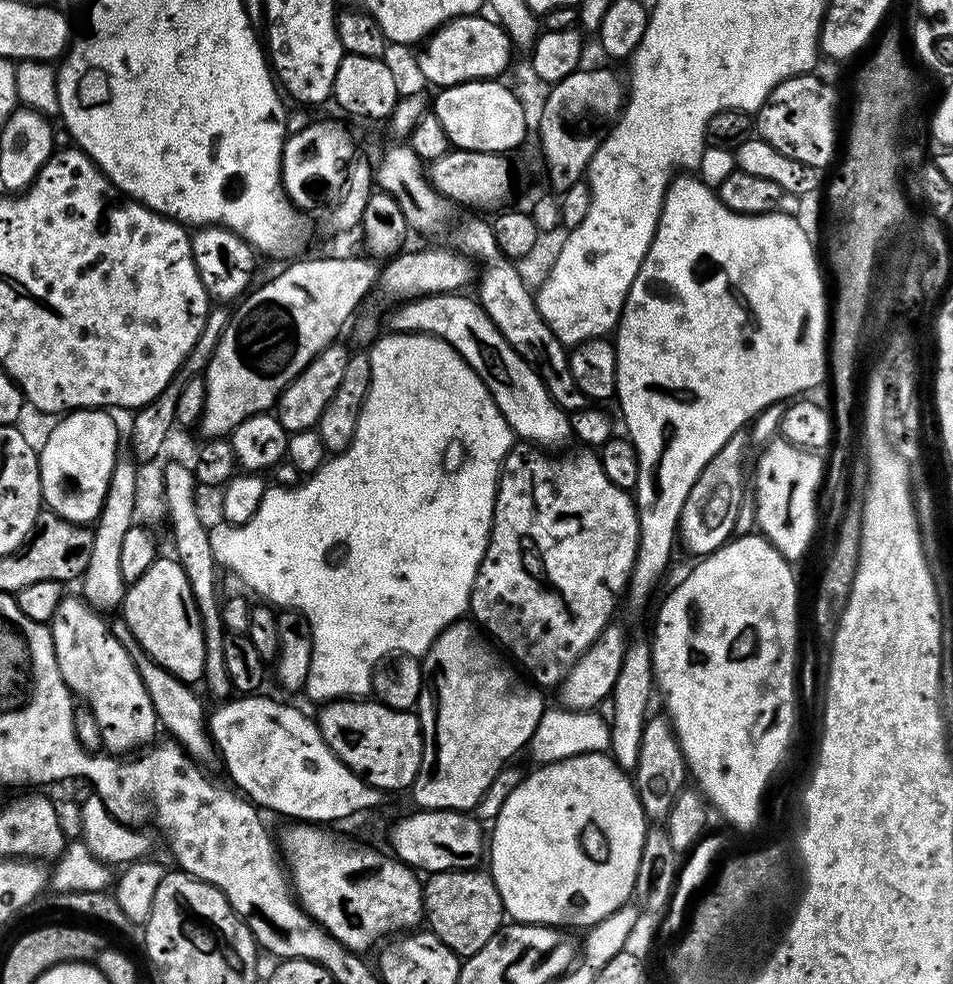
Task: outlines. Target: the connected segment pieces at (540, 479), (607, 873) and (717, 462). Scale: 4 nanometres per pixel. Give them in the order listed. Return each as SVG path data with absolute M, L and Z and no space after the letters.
M536 446L520 447L524 448L513 447L502 461L500 482L496 485L492 529L488 535L484 557L478 566L478 574L474 578L470 616L497 645L505 644L512 651L511 659L527 673L531 683L548 690L551 684L552 687L559 685L565 674L574 666L574 662L599 638L600 633L613 619L612 611L616 608L616 595L619 592L621 595L627 589L628 577L631 576L632 567L636 561L636 551L640 541L640 523L636 513L636 502L630 495L629 489L614 486L614 482L606 478L606 470L602 470L602 462L595 451L580 450L584 452L568 452L565 456L548 456L552 454Z
M603 751L582 753L533 768L506 798L491 825L490 875L504 903L504 911L513 921L584 930L633 899L650 824L640 805L633 777Z
M743 431L735 432L726 442L726 446L722 446L722 450L718 450L718 454L714 454L714 458L710 458L710 462L706 462L702 474L698 474L694 486L690 486L690 494L682 506L678 525L678 540L681 545L685 544L693 552L693 557L708 556L733 539L735 520L738 518L739 506L746 493L746 487L744 487L744 451L747 450L748 444L750 445L749 437Z

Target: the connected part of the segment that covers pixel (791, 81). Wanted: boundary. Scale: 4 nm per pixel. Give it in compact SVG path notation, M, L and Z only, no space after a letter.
M816 74L791 76L764 100L755 113L755 131L759 139L765 140L774 150L786 154L809 170L824 168L838 156L838 132L836 136L836 103L840 96L828 84L823 84Z

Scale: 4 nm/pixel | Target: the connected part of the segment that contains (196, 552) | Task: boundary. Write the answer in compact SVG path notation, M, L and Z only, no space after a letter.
M168 462L164 468L164 501L168 520L172 523L172 544L176 547L175 559L179 560L182 570L186 570L186 578L190 582L190 590L194 594L194 602L200 611L200 621L204 631L206 646L206 662L204 663L203 683L223 702L233 695L234 689L230 682L230 674L226 674L226 658L222 655L222 646L226 629L222 615L222 600L216 597L216 571L218 565L214 558L214 550L208 537L210 528L202 524L199 517L197 493L198 485L191 467L184 464Z

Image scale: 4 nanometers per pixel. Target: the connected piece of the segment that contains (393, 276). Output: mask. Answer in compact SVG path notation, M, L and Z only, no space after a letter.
M436 248L434 250L401 251L392 256L379 271L376 294L398 304L405 300L420 296L432 296L434 293L461 291L471 279L477 277L478 270L473 259L460 252L450 249Z

